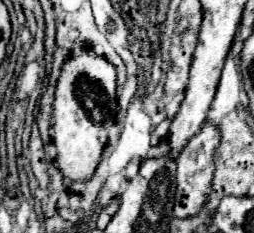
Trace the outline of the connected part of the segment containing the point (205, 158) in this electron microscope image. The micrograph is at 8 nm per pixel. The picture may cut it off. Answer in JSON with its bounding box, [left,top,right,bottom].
[174,121,218,217]

